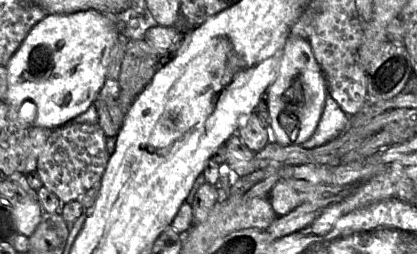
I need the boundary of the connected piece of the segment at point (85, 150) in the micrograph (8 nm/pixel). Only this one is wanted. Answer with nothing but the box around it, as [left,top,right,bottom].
[36,123,110,204]

